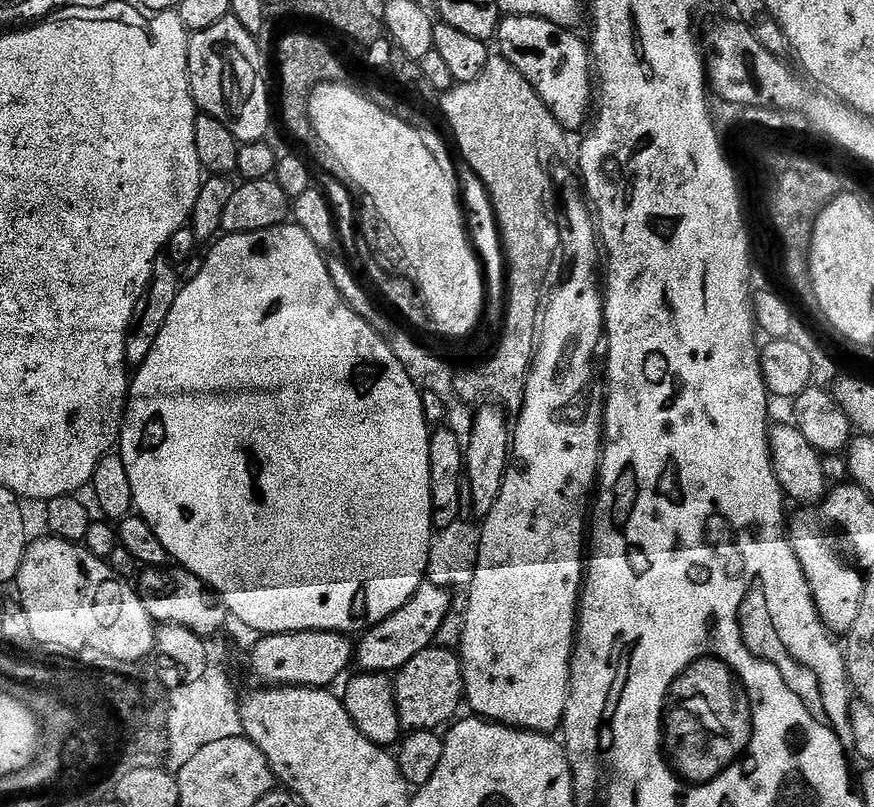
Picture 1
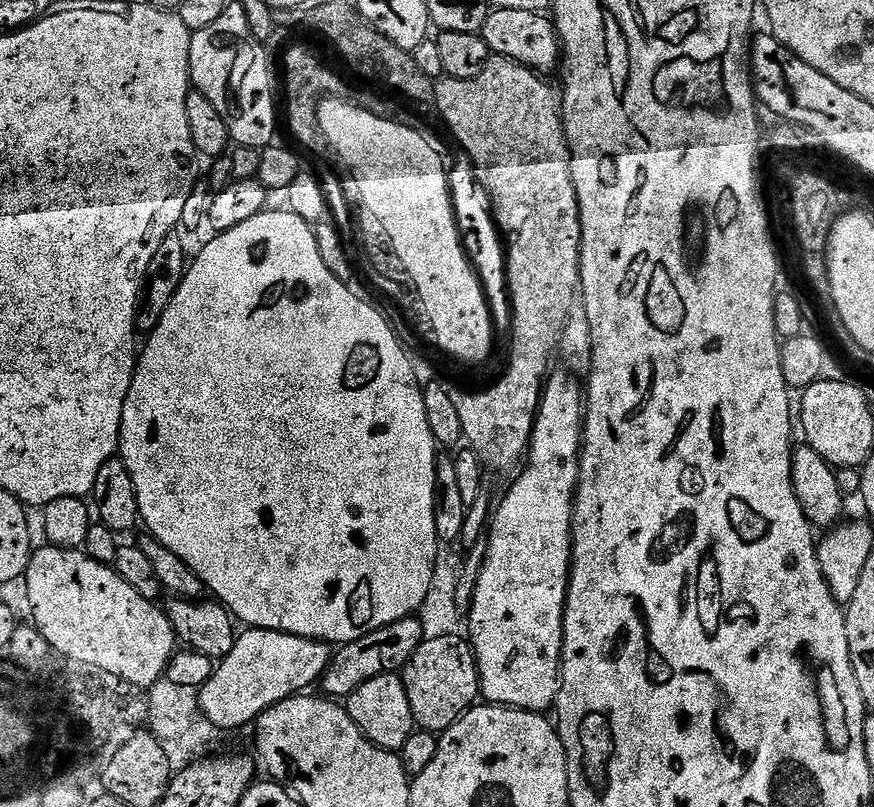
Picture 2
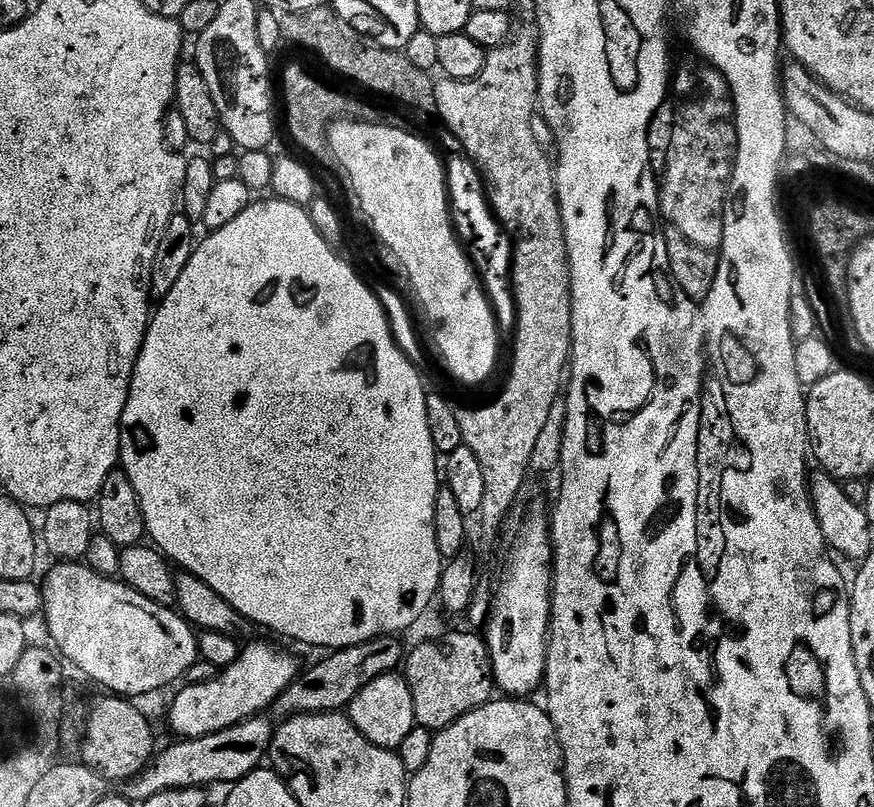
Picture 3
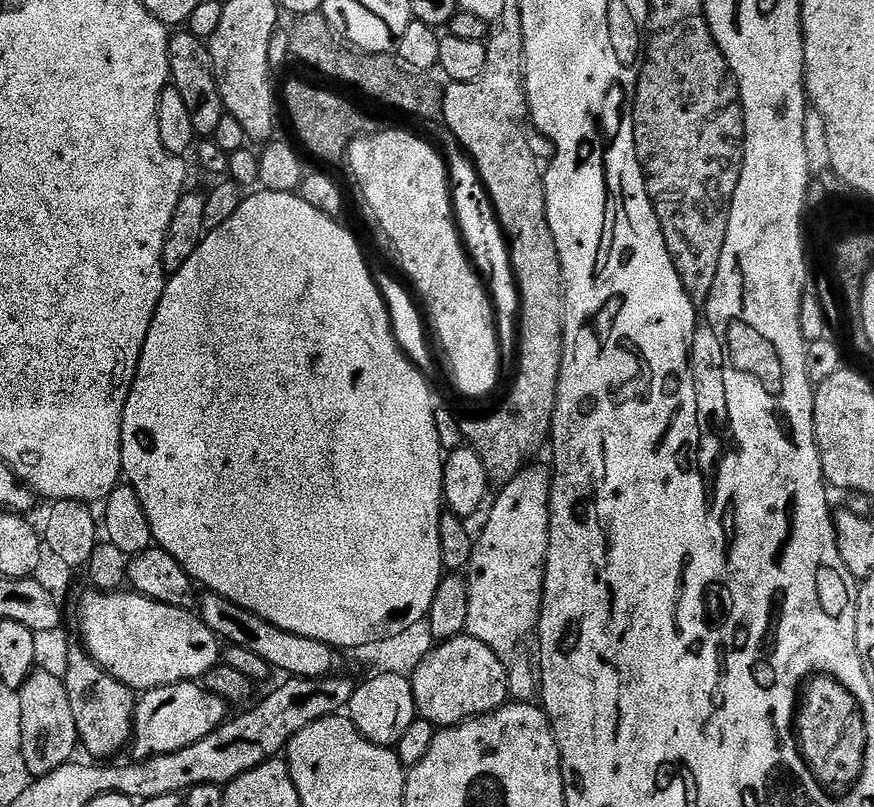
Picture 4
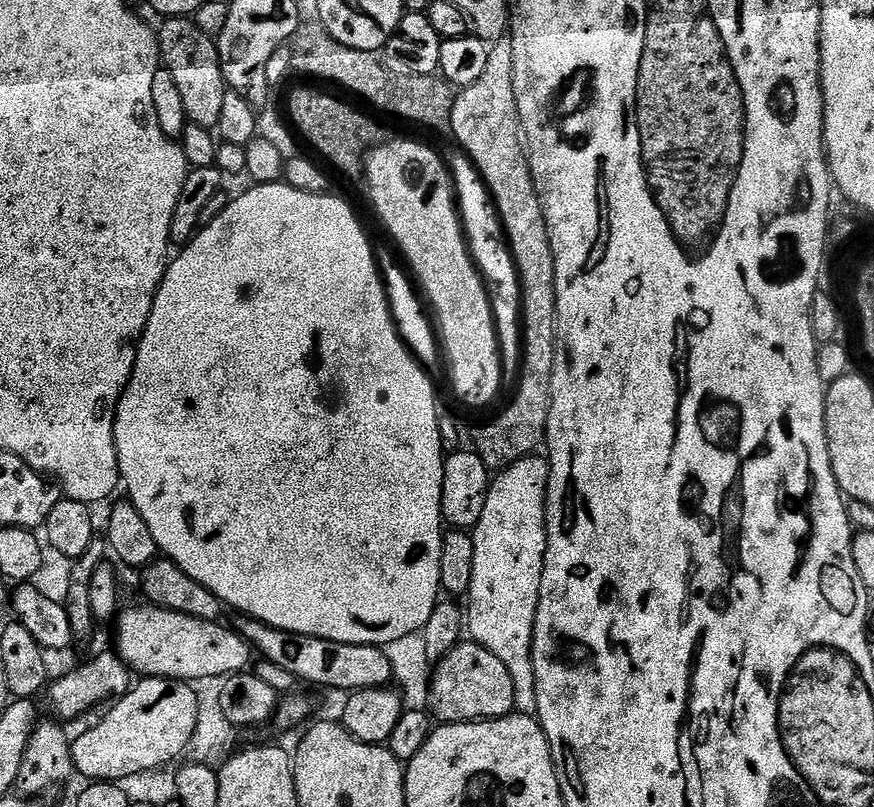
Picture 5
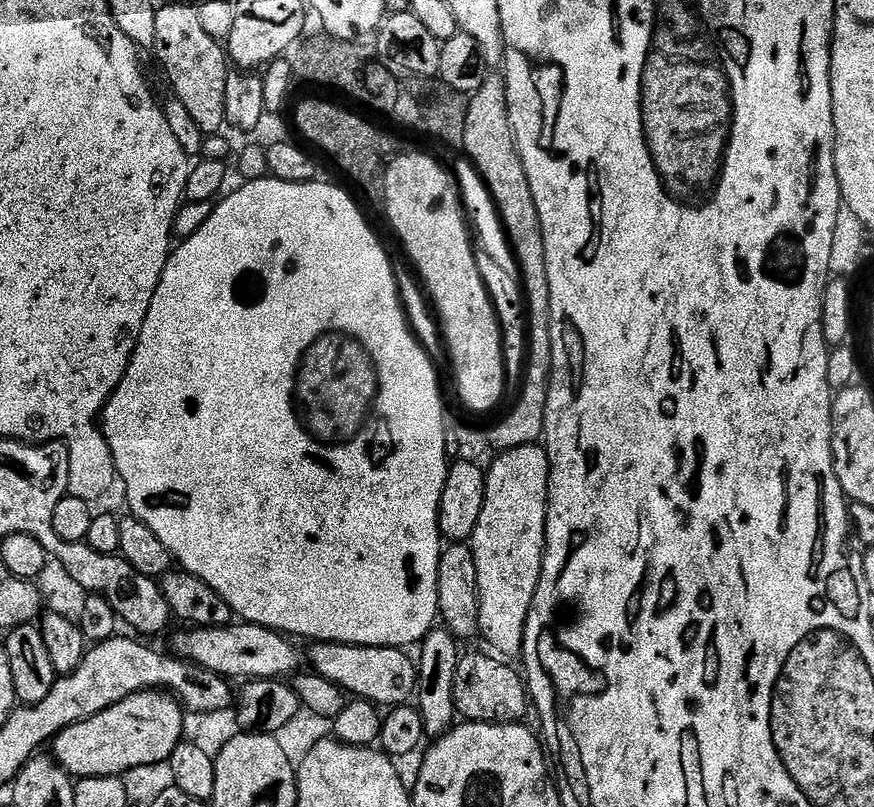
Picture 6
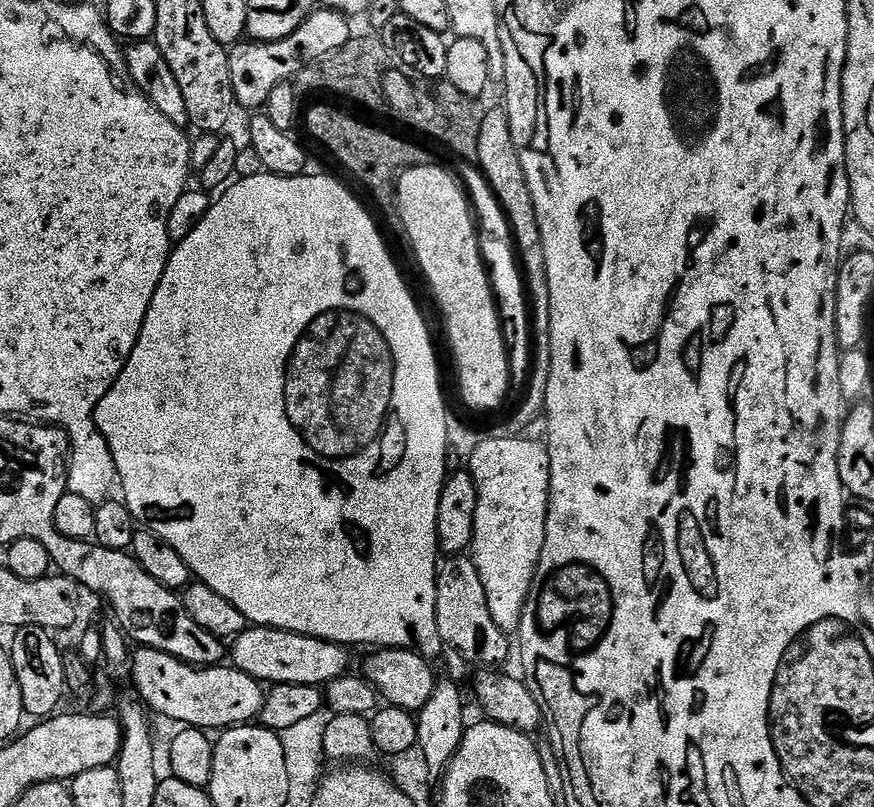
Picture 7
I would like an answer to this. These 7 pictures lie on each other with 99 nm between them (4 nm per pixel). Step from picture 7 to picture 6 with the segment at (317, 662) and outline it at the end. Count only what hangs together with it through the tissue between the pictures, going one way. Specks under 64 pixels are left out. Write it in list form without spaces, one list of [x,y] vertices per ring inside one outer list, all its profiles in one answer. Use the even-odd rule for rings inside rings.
[[[236,622],[226,628],[193,627],[180,631],[184,632],[176,636],[175,655],[225,678],[284,678],[300,668],[300,656],[292,645],[295,643],[287,635],[273,632],[263,624]]]

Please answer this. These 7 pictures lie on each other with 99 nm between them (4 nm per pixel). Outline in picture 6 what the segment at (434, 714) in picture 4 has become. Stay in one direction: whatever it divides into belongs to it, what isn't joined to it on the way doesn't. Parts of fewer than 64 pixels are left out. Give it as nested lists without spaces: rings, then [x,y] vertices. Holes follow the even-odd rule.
[[[461,655],[457,677],[454,679],[457,713],[465,721],[477,724],[519,724],[530,712],[530,697],[525,677],[508,665],[511,663],[495,655],[487,655]]]

